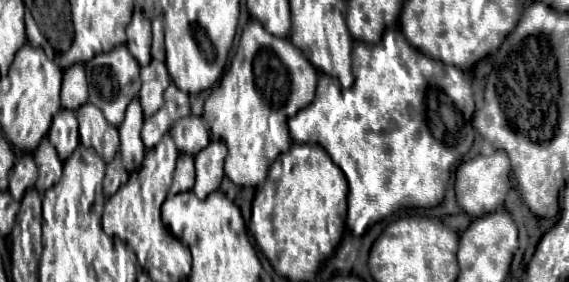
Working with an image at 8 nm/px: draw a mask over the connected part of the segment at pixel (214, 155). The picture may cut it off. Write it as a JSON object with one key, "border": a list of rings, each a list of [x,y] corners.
{"border":[[[211,141],[205,151],[199,151],[195,155],[195,169],[197,169],[197,181],[193,187],[193,193],[199,199],[205,199],[205,195],[219,189],[223,179],[223,159],[227,155],[225,141]]]}

